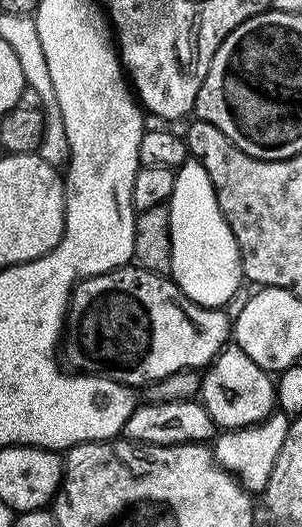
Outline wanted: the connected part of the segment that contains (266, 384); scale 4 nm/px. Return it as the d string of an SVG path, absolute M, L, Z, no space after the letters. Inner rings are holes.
M229 345L219 352L200 376L199 402L205 406L218 428L256 427L275 411L275 379L270 372L255 365L242 347Z

